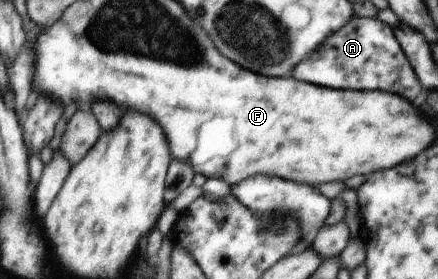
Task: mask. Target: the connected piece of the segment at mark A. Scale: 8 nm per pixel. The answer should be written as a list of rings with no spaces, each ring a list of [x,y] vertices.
[[[352,16],[344,27],[328,36],[314,52],[307,53],[292,71],[292,77],[325,88],[390,91],[400,93],[400,97],[408,97],[408,101],[412,101],[422,87],[406,59],[408,57],[388,24],[374,16]]]

